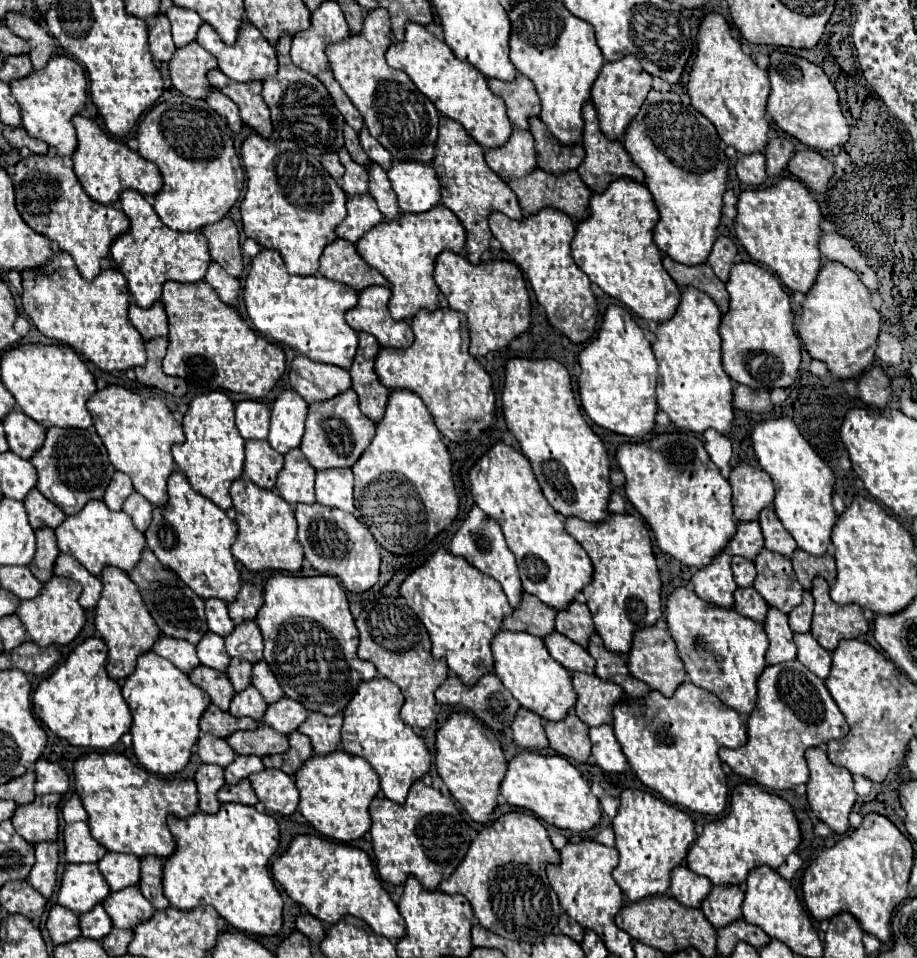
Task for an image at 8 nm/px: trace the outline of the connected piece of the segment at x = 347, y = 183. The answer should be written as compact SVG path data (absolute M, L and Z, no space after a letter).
M346 148L338 150L340 162L344 166L344 176L342 176L342 190L348 194L364 194L368 192L368 174L364 172L364 166L356 164Z

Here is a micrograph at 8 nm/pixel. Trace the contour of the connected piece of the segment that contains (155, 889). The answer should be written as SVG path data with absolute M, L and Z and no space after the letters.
M144 856L140 858L140 892L144 894L146 900L150 900L150 904L156 910L164 910L168 906L168 900L162 894L160 888L160 868L162 868L162 858L158 856Z

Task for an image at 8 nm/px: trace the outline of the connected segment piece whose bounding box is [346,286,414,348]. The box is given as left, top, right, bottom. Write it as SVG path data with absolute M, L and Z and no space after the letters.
M370 286L358 294L358 304L346 312L346 322L356 330L372 334L384 348L406 348L414 336L406 320L394 320L388 312L390 290Z

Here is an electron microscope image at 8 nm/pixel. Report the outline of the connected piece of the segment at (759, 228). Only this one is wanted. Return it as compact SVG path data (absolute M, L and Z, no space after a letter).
M780 178L768 188L748 188L740 192L734 228L740 244L752 260L772 270L790 290L804 294L812 286L822 264L818 250L818 238L822 232L820 218L820 208L810 190L796 178Z

